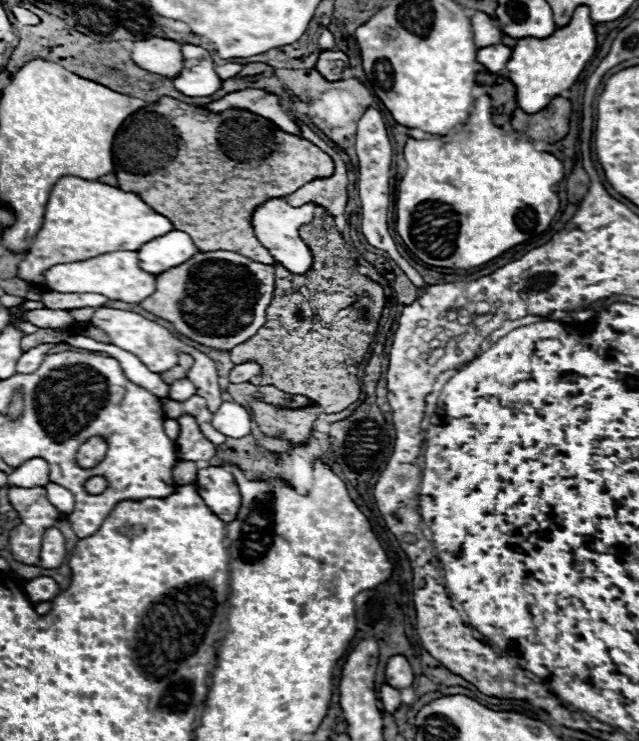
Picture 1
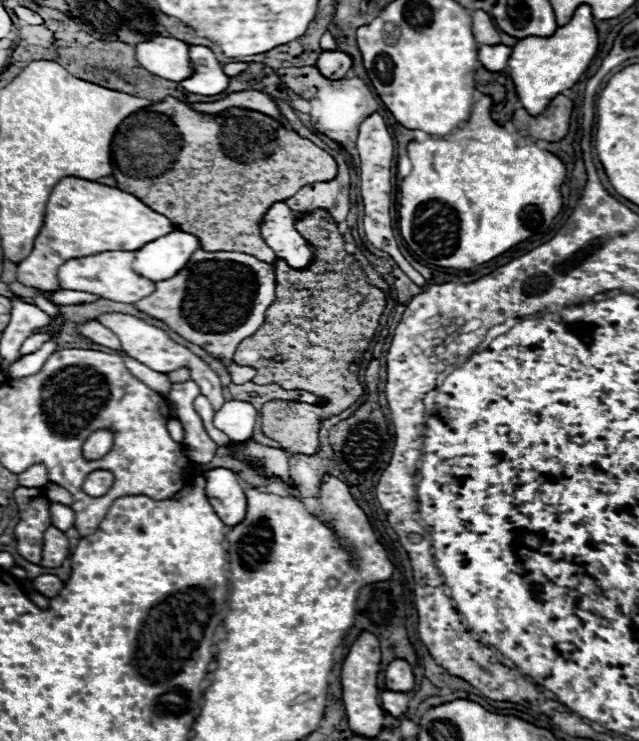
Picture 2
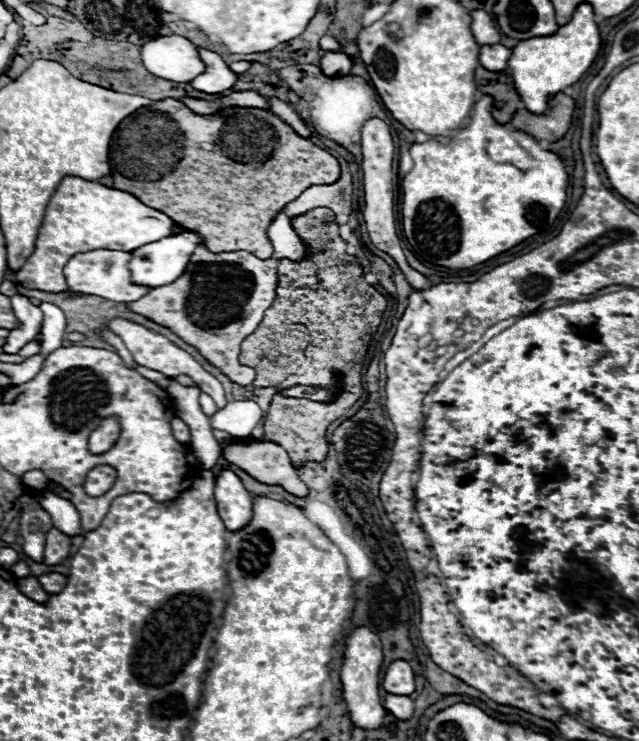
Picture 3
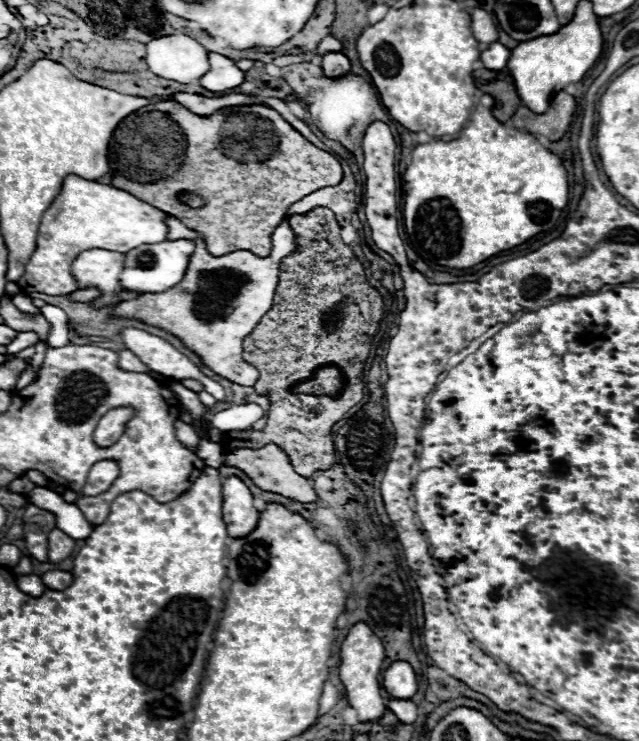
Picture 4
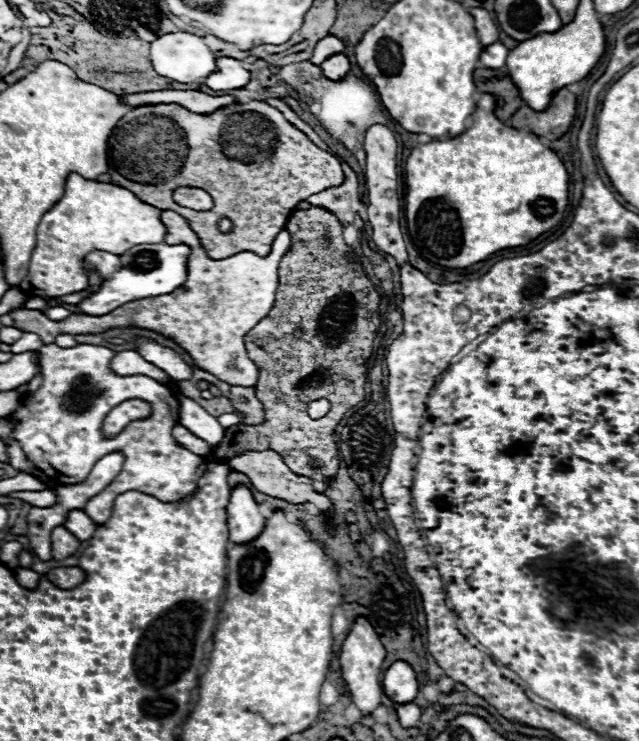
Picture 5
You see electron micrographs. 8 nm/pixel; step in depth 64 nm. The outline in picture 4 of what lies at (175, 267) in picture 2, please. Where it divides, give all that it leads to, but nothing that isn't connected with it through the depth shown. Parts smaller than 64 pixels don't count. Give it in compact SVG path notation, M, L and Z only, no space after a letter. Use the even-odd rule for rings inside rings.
M176 240L176 242L158 242L156 246L138 246L124 256L124 270L120 274L120 286L126 290L134 290L138 294L150 294L150 292L164 292L178 282L182 282L188 260L194 252L194 242L190 240Z

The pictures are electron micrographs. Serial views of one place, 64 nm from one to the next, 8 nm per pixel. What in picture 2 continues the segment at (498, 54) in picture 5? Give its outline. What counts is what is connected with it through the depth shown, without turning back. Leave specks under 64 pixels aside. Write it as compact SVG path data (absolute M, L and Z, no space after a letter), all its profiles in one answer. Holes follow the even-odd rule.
M498 44L498 46L480 46L478 60L480 64L490 72L500 72L506 68L506 62L510 58L510 46Z

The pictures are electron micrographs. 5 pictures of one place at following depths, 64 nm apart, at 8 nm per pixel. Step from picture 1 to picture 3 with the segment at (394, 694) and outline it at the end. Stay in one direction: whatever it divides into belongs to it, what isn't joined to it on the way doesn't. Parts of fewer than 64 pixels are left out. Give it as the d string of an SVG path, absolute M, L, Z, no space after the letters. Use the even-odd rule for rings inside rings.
M386 694L384 698L384 708L396 716L398 720L410 720L414 714L414 700L410 696L394 696Z

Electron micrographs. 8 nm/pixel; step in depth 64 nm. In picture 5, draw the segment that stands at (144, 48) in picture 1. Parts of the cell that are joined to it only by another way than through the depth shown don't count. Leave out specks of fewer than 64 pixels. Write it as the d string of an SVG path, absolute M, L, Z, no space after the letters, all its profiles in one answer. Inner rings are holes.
M188 32L164 34L152 42L152 64L158 74L182 84L208 78L216 66L216 58L202 38Z

